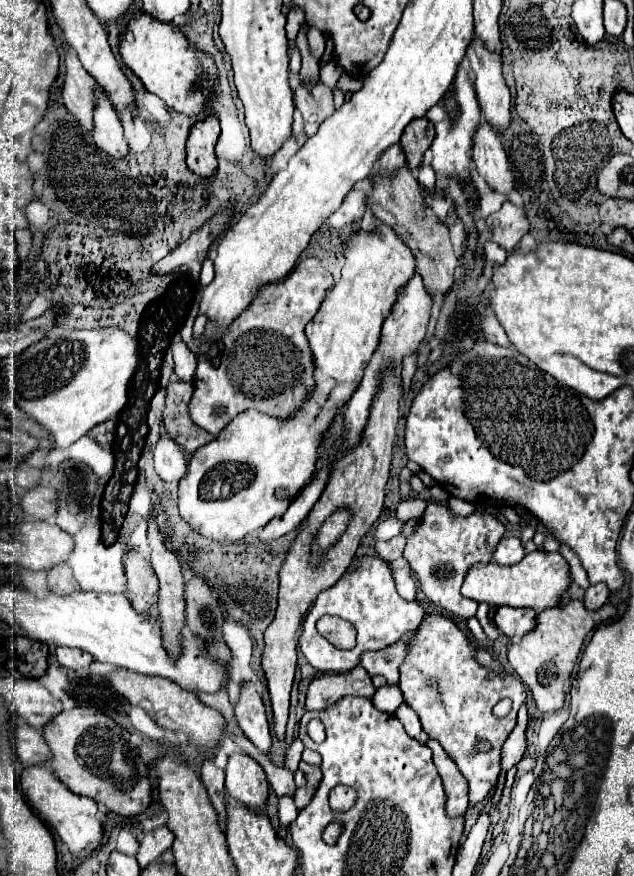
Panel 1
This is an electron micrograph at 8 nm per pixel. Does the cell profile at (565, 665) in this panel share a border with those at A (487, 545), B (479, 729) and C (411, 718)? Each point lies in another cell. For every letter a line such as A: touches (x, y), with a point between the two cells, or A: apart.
A: apart
B: touches (518, 678)
C: apart

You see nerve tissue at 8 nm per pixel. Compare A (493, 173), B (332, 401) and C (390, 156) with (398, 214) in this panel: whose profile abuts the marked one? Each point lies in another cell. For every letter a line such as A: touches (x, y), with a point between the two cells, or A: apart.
A: apart
B: touches (403, 242)
C: touches (389, 173)

